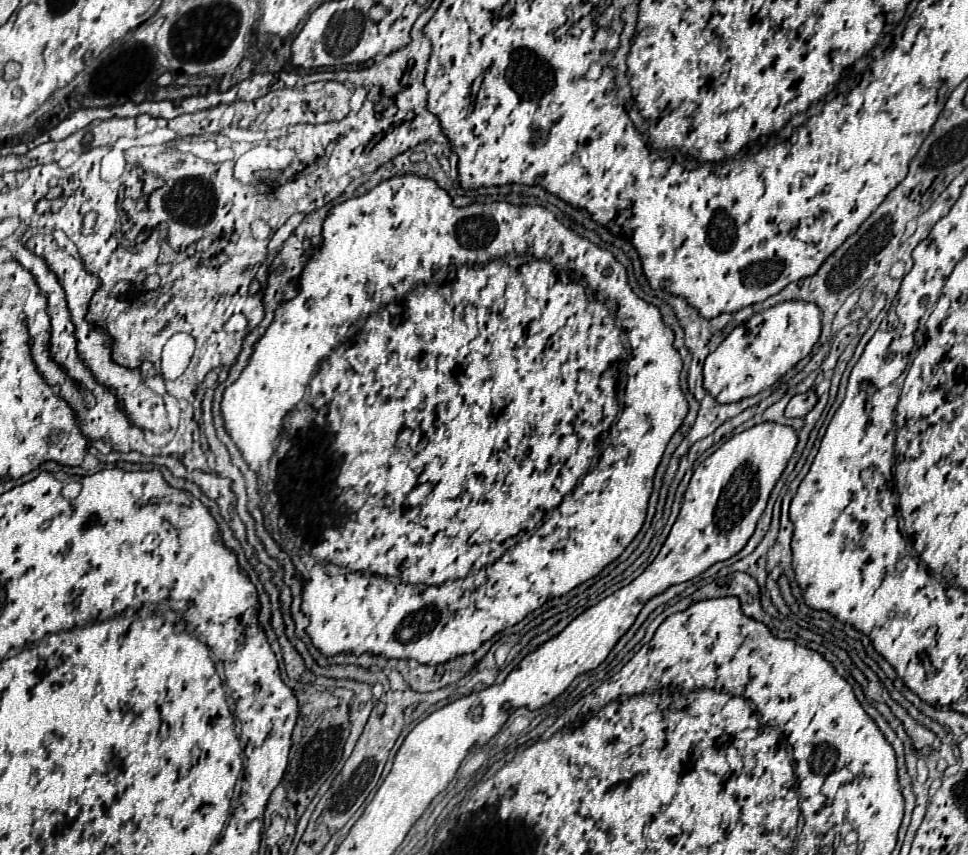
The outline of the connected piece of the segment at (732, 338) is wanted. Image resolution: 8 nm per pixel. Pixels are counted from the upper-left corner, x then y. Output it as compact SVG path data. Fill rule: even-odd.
M803 300L779 302L767 310L753 314L745 324L733 332L707 356L703 366L703 386L719 402L739 402L741 398L755 396L765 386L777 382L799 360L809 356L811 348L821 334L821 312L815 304Z

